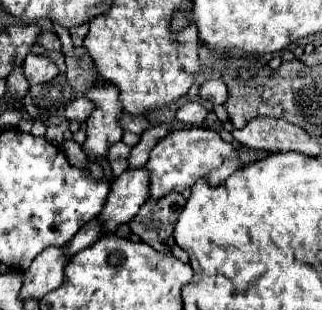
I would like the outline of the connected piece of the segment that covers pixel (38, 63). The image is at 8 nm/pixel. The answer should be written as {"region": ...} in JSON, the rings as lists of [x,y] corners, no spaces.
{"region":[[[29,52],[23,62],[23,72],[25,72],[25,78],[29,80],[29,84],[39,84],[39,82],[53,80],[59,74],[59,68],[57,68],[57,64],[53,64],[51,58]]]}

